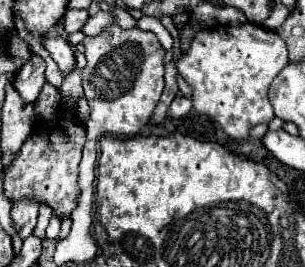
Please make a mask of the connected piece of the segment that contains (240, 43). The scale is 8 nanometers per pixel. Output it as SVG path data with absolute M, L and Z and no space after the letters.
M245 23L241 27L217 25L197 33L189 51L177 61L177 69L193 89L193 107L215 119L231 139L241 141L251 137L255 125L269 125L275 117L267 89L285 63L289 63L287 47L279 35L255 23Z

